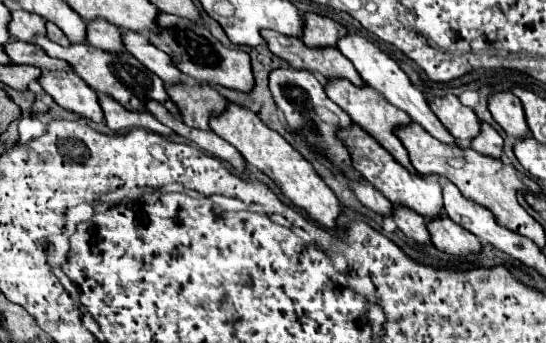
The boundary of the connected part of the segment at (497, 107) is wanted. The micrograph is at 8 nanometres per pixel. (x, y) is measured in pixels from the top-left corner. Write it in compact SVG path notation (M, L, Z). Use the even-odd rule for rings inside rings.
M498 92L498 94L490 96L488 108L490 108L494 120L504 128L504 132L508 136L512 136L514 140L530 138L530 128L524 118L522 102L514 94Z

